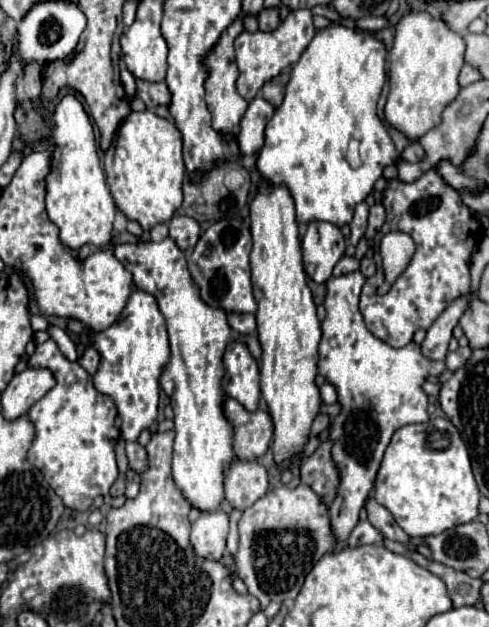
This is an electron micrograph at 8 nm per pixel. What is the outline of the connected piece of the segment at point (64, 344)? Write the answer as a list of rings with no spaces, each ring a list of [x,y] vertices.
[[[50,325],[48,333],[50,333],[50,337],[58,343],[60,351],[64,353],[64,357],[66,357],[68,361],[76,361],[76,359],[78,359],[78,355],[76,355],[76,345],[74,345],[72,337],[70,337],[64,329],[60,329],[60,327],[52,327],[52,325]]]

